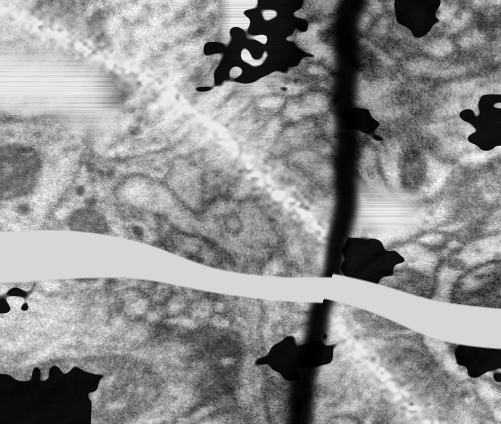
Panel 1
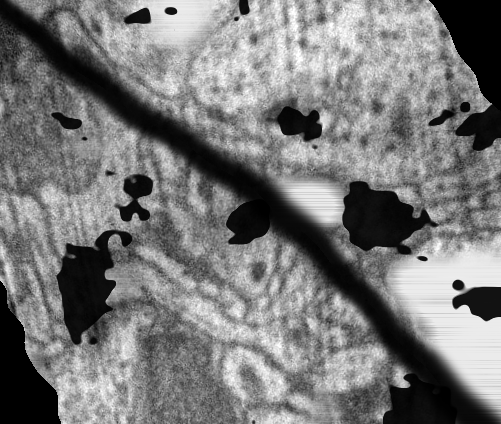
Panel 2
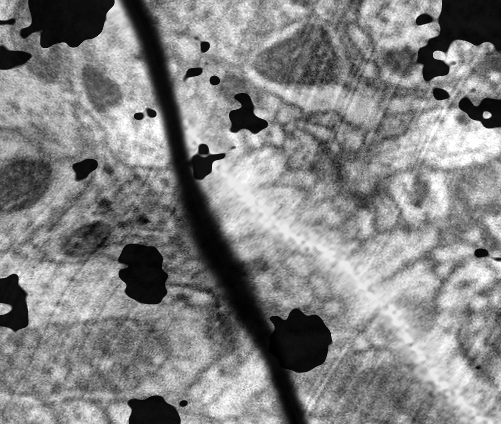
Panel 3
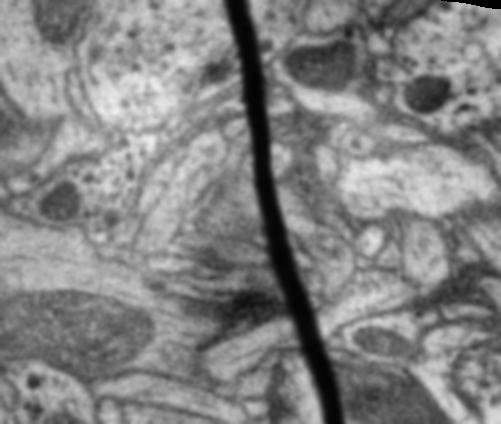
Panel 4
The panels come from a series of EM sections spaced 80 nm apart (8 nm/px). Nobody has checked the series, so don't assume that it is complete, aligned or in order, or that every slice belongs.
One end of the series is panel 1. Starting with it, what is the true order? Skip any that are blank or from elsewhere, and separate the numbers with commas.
1, 3, 4, 2

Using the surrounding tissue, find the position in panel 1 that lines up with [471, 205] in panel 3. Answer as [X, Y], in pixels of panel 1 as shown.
[467, 203]

